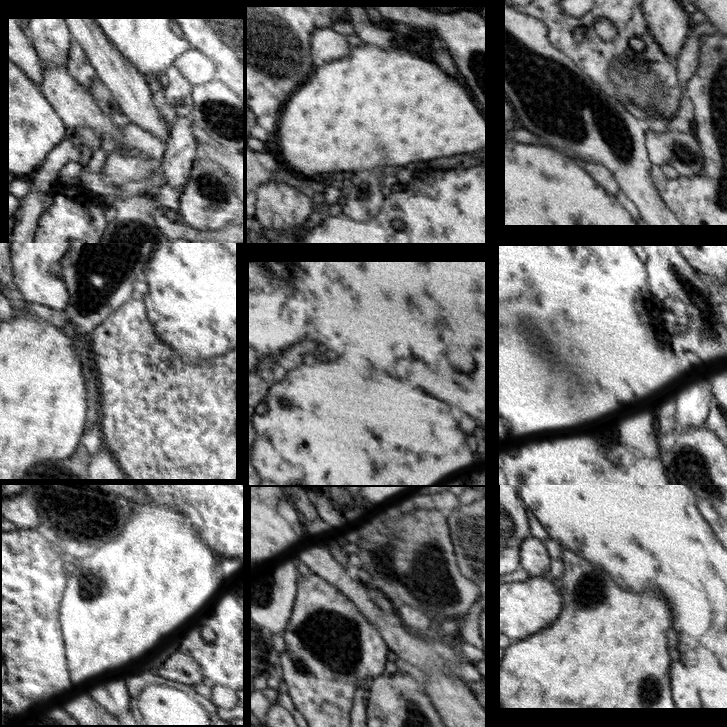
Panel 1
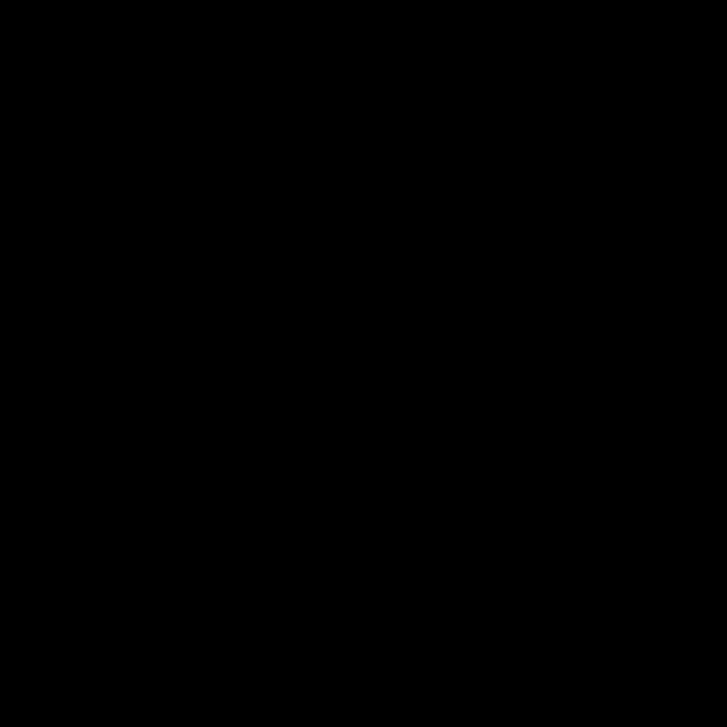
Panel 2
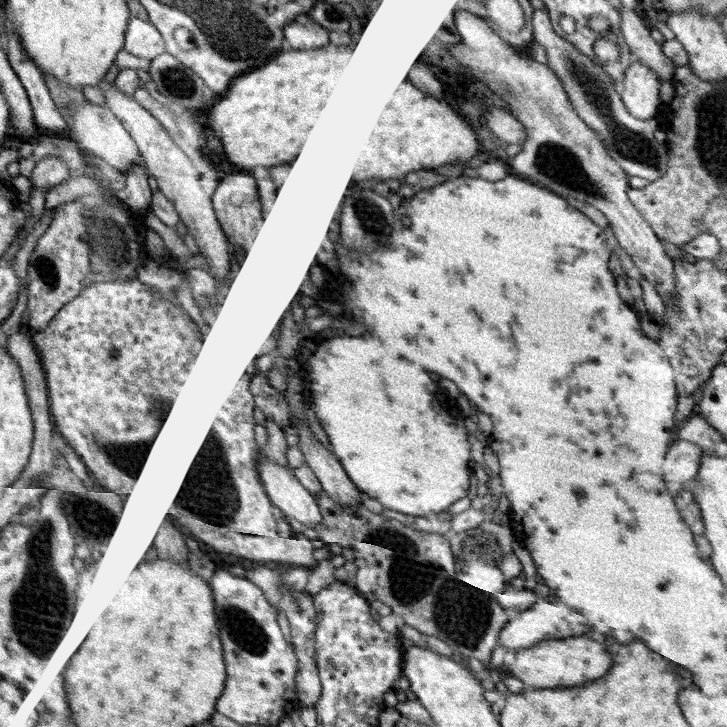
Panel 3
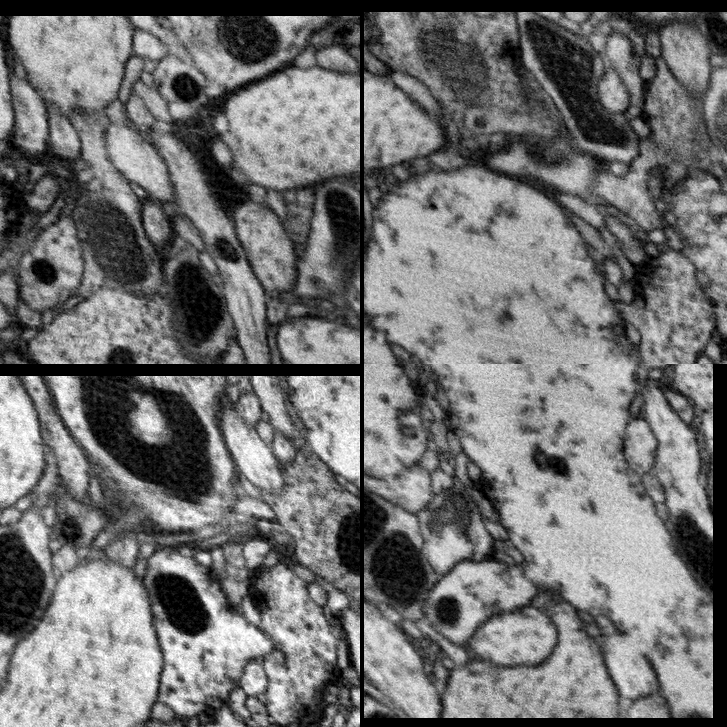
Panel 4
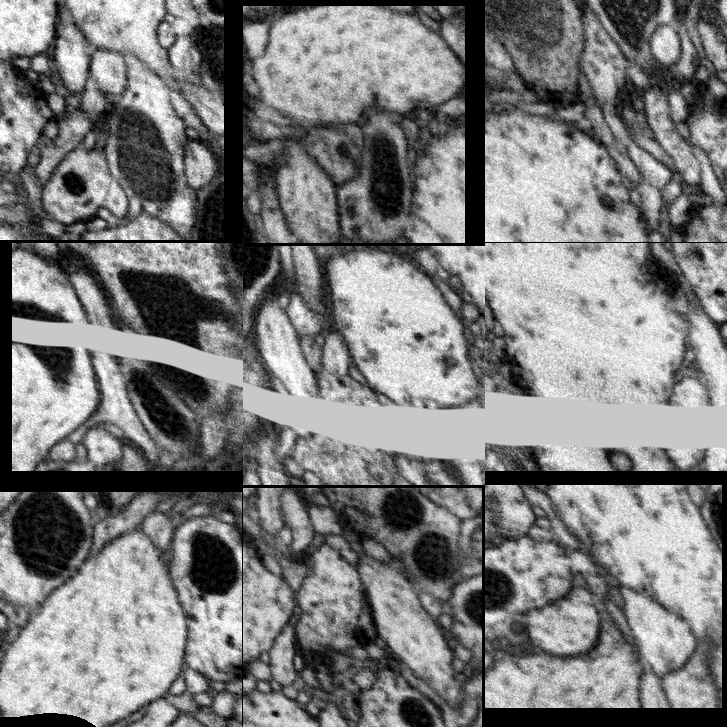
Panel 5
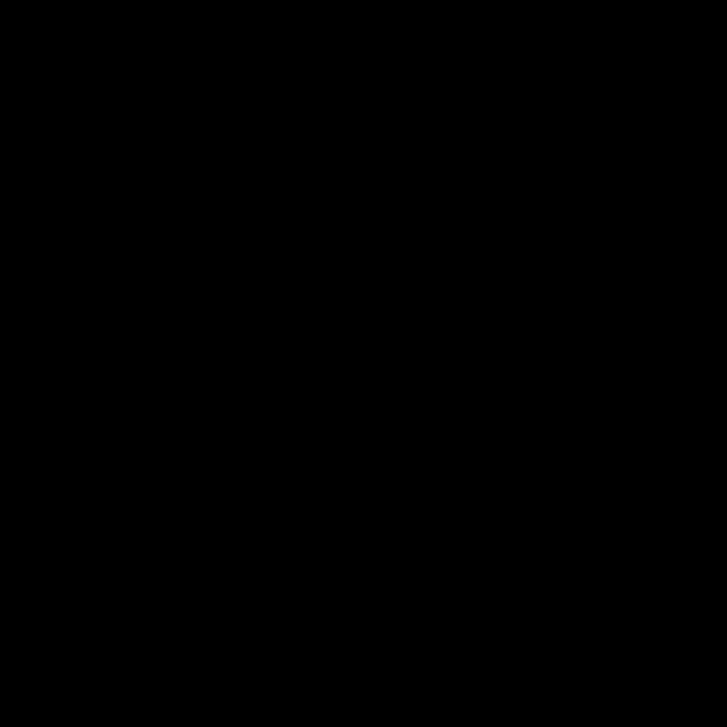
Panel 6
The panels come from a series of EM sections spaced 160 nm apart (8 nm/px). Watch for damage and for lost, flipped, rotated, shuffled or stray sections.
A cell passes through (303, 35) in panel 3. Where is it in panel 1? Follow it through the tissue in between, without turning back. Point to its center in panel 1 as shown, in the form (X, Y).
(328, 45)

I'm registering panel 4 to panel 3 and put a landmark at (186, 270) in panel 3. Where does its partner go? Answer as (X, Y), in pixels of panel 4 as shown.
(200, 278)

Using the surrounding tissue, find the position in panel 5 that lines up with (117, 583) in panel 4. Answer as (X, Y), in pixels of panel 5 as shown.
(152, 537)

